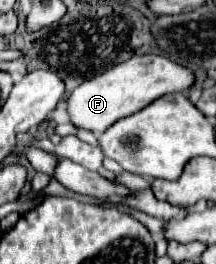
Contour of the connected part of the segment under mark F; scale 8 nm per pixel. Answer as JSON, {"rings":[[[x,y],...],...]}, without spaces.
{"rings":[[[134,56],[110,70],[82,82],[66,98],[68,116],[76,128],[90,130],[96,136],[100,136],[116,120],[142,110],[146,104],[150,104],[152,100],[156,100],[164,94],[184,92],[192,86],[192,82],[194,82],[194,76],[188,68],[182,68],[164,56]]]}

